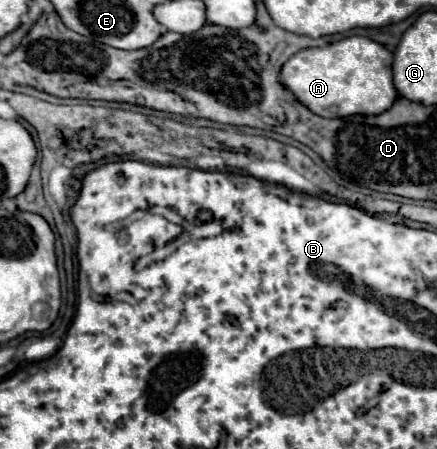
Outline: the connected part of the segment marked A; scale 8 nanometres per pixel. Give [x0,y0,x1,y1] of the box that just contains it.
[280,36,398,118]

